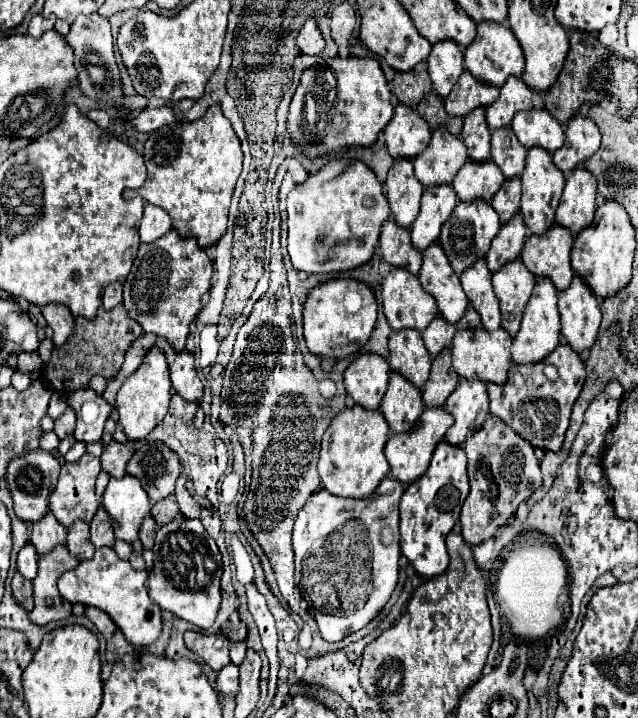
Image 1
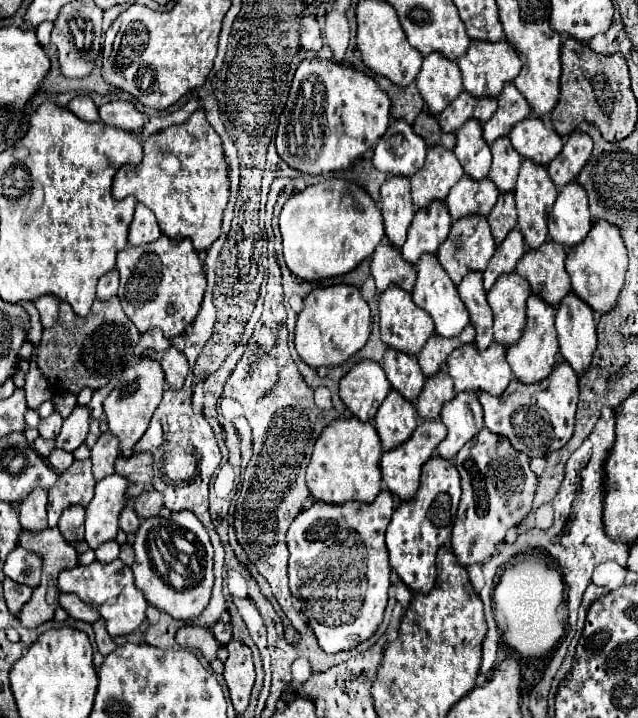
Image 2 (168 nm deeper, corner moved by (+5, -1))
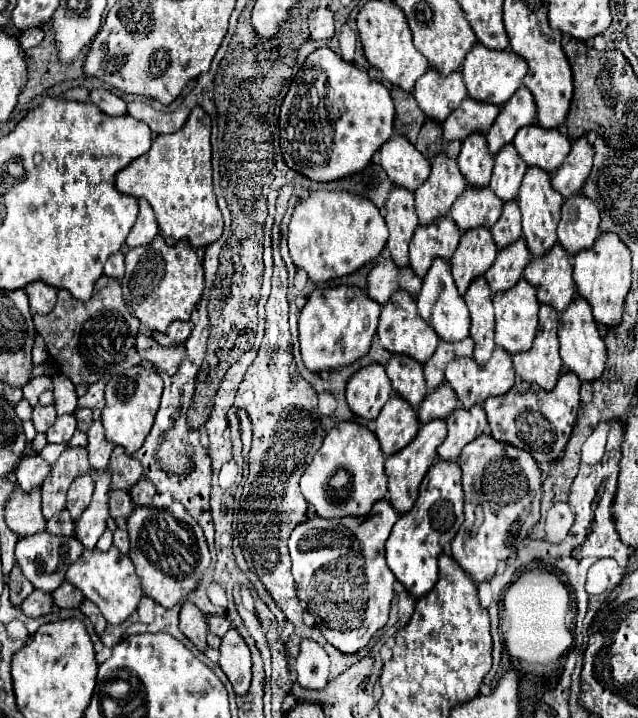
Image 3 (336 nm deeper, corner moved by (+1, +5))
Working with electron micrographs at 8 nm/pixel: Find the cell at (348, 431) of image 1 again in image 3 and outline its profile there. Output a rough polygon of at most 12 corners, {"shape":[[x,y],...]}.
{"shape":[[337,422],[301,478],[323,518],[367,514],[387,496],[367,426]]}

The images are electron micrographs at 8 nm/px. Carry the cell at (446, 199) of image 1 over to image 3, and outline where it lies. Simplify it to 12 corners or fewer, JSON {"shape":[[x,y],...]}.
{"shape":[[451,218],[417,226],[409,264],[425,276],[433,258],[449,260],[461,230]]}

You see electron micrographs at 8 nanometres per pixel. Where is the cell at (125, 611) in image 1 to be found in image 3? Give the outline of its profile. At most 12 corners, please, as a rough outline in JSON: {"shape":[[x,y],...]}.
{"shape":[[85,550],[65,580],[125,622],[143,590],[129,556]]}

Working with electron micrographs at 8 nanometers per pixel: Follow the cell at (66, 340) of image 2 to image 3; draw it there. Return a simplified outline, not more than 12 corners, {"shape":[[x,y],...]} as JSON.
{"shape":[[95,282],[87,302],[59,290],[35,314],[51,362],[75,386],[111,376],[139,320],[121,284]]}

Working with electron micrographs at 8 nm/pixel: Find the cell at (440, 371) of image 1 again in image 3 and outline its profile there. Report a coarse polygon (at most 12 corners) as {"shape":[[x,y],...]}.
{"shape":[[447,382],[431,390],[417,408],[425,424],[447,418],[455,408],[455,392]]}

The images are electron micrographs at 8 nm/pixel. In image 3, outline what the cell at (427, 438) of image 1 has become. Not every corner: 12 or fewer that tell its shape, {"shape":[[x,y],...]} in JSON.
{"shape":[[445,420],[421,424],[407,448],[385,460],[389,502],[399,514],[447,434]]}

